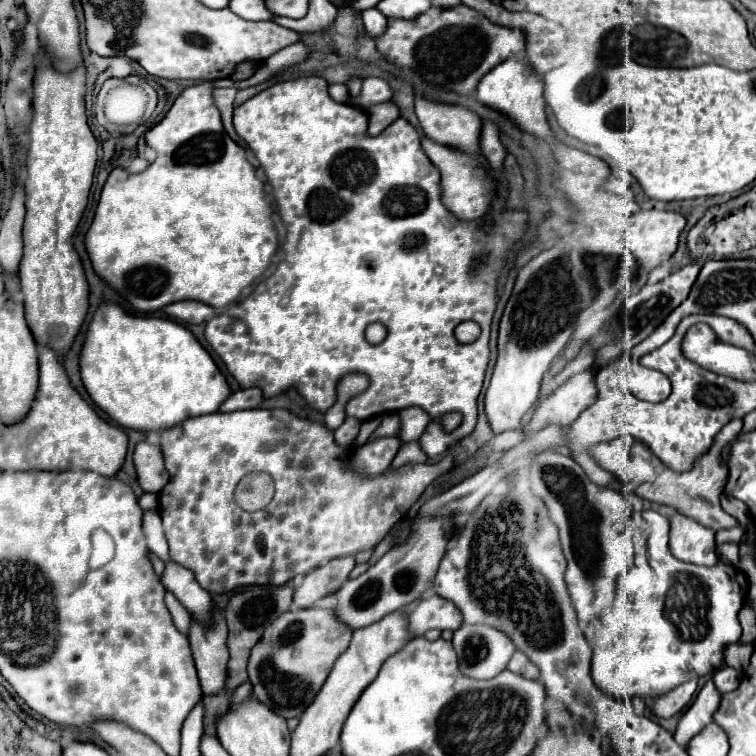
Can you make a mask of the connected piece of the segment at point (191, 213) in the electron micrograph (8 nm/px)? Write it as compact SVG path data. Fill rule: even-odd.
M202 82L202 84L186 88L176 98L170 112L164 116L164 120L158 122L154 128L164 128L164 146L156 148L158 158L140 174L130 174L124 168L114 168L110 172L106 184L104 184L100 204L96 208L94 222L92 222L92 226L90 226L90 230L86 232L86 238L84 238L84 246L86 246L86 252L90 256L92 268L104 282L110 284L110 288L114 288L124 300L128 300L130 308L134 312L138 312L138 314L156 312L156 310L160 310L160 308L164 308L164 306L168 306L172 302L178 302L178 300L198 300L198 302L204 302L208 306L212 306L212 308L224 308L230 302L234 302L236 296L246 286L250 286L266 270L266 266L270 264L272 254L278 248L278 238L276 238L276 232L274 232L274 226L272 226L272 220L270 220L270 208L268 208L268 204L264 200L262 182L256 178L254 168L246 160L244 148L238 146L224 132L220 112L214 106L214 100L212 100L212 84L210 82Z

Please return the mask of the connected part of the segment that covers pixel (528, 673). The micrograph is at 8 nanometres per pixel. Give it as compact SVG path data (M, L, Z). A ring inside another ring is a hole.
M514 652L512 660L510 660L510 664L508 664L508 670L516 672L516 674L520 674L520 676L524 676L524 678L532 678L532 680L538 680L538 678L540 678L540 670L536 668L534 662L530 662L530 660L526 658L524 652Z

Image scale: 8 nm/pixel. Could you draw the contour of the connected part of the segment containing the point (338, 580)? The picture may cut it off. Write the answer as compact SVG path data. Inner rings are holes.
M344 556L312 570L310 574L306 574L304 584L294 592L294 606L310 608L320 598L334 594L348 580L354 566L356 566L354 556Z

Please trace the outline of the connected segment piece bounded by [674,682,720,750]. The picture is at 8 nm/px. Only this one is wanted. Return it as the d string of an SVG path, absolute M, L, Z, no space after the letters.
M706 682L706 686L698 692L696 702L686 710L686 714L680 718L678 728L674 732L674 740L688 750L690 740L706 726L712 722L712 714L716 712L716 706L720 702L720 692L712 682Z

